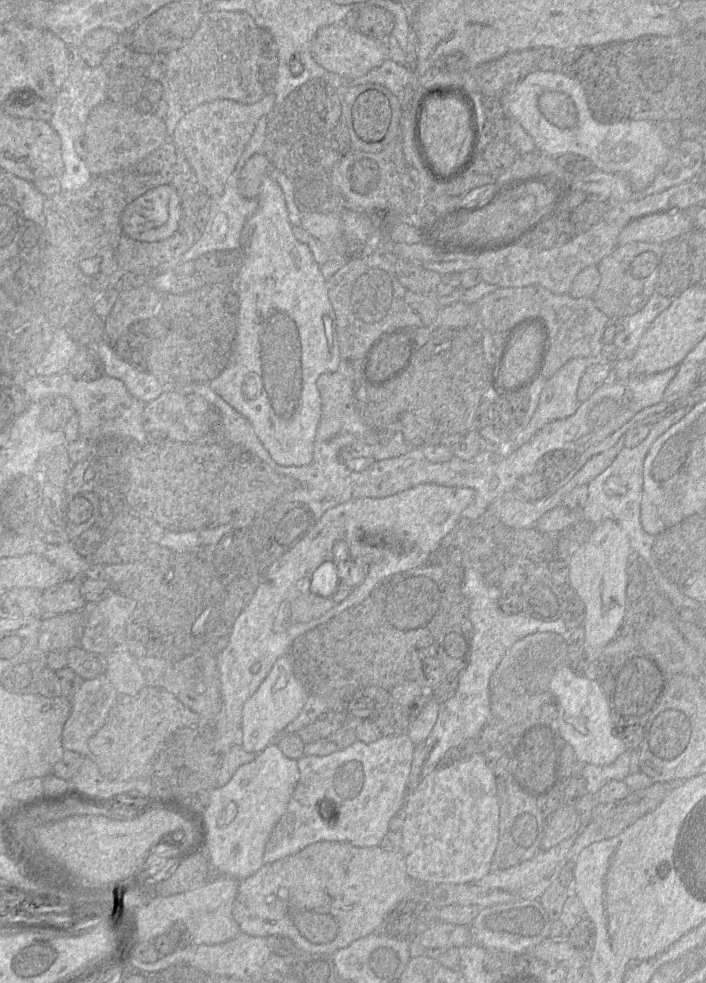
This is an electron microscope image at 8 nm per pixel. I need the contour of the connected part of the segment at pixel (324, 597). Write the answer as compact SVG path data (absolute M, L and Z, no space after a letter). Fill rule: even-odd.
M421 483L384 498L358 498L339 504L328 509L311 530L290 550L273 562L265 570L256 592L246 608L241 612L234 622L230 634L229 642L225 649L216 656L221 684L221 711L214 721L215 729L215 751L225 753L235 744L242 745L241 719L245 702L256 692L261 683L271 671L277 659L288 655L288 651L294 640L303 633L327 622L344 610L361 603L372 591L372 589L386 578L408 570L418 568L427 564L430 554L437 548L441 540L455 527L462 517L463 511L473 502L475 491L468 487L444 486L437 483Z

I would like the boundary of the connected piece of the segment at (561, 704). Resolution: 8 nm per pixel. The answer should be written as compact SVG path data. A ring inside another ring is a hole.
M566 665L554 673L550 693L556 700L558 734L573 748L585 764L609 765L625 750L623 742L612 734L611 707L601 683L592 675L577 675Z

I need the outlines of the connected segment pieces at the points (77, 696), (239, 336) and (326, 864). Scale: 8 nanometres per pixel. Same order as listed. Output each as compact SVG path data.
M106 675L85 680L79 690L70 698L71 714L62 733L62 746L84 757L90 756L89 740L104 726L108 715L119 698L119 693Z
M265 176L262 180L257 201L258 207L246 221L237 247L243 254L243 265L233 282L233 288L240 298L234 348L228 365L219 376L209 382L209 386L251 423L258 438L276 463L281 466L304 466L313 459L314 441L321 418L321 398L316 385L317 379L322 374L335 372L340 362L335 315L327 294L327 280L322 275L321 266L315 261L309 247L295 237L293 229L296 226L292 226L289 221L283 192L271 176Z
M316 842L286 858L265 863L253 875L240 880L232 915L240 931L250 936L282 935L290 938L298 951L332 955L355 940L377 932L388 911L413 888L401 851L381 846L357 847L343 842Z

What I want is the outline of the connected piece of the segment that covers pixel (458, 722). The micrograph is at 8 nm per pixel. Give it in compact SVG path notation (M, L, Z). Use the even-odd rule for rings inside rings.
M466 567L462 583L462 594L469 602L469 620L473 626L470 661L457 679L455 695L440 704L437 721L426 740L429 756L420 773L420 782L438 767L442 755L468 739L476 739L483 727L491 719L489 683L496 668L511 646L518 640L535 633L555 633L567 635L562 619L552 622L538 620L527 612L505 614L498 606L502 592L490 589L483 575L473 567Z

